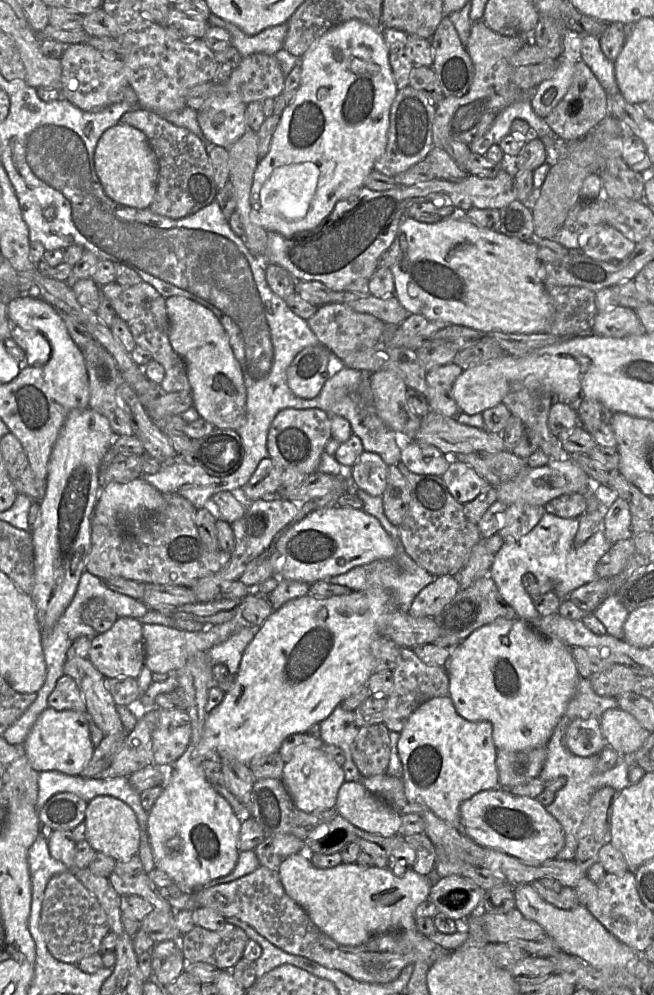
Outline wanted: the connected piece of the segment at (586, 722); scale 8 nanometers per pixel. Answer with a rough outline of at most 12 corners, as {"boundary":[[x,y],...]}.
{"boundary":[[575,719],[565,733],[573,754],[607,746],[600,719]]}

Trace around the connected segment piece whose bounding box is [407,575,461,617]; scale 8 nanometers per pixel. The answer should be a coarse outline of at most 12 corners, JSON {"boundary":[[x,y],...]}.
{"boundary":[[439,576],[417,594],[407,613],[434,617],[460,590]]}

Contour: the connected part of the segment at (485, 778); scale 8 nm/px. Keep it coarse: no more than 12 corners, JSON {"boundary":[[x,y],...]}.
{"boundary":[[450,696],[421,704],[400,733],[409,801],[453,826],[496,789],[489,721]]}

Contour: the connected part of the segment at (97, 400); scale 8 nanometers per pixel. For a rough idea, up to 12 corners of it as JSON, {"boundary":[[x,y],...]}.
{"boundary":[[93,338],[82,346],[89,407],[114,436],[133,435],[116,401],[123,382],[115,358]]}

